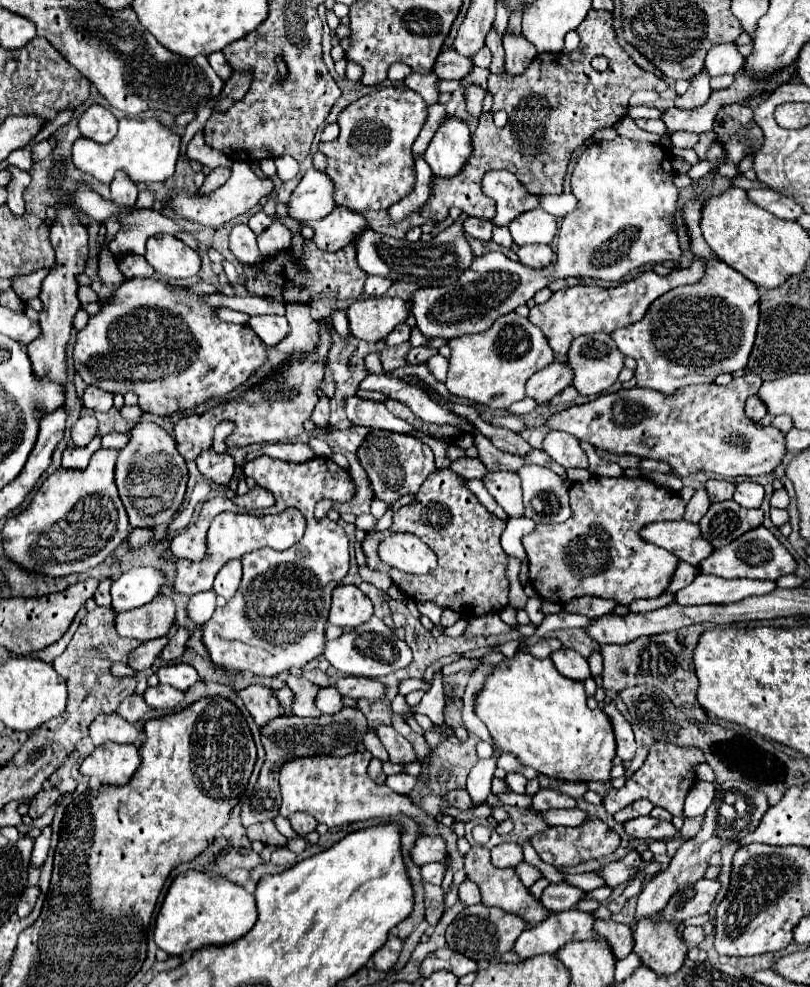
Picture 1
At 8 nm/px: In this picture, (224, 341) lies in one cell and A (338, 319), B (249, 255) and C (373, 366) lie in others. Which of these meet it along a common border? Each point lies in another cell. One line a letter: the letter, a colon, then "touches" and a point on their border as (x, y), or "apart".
A: apart
B: apart
C: apart

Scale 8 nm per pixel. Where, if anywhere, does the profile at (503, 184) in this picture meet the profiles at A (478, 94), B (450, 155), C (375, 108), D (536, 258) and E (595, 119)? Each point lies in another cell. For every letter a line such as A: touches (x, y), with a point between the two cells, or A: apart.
A: apart
B: apart
C: apart
D: apart
E: touches (515, 178)

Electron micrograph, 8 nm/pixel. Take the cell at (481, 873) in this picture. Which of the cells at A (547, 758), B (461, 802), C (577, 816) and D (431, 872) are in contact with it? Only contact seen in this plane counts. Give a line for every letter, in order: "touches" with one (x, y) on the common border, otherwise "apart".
A: apart
B: apart
C: apart
D: apart

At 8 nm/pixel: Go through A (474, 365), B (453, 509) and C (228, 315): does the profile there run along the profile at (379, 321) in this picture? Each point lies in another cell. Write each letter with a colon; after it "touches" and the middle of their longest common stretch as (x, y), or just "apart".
A: apart
B: apart
C: apart

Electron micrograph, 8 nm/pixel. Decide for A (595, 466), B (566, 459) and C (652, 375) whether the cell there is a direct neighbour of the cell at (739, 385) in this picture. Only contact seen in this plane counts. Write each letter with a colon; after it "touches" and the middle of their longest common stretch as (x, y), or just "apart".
A: touches (589, 444)
B: touches (567, 432)
C: touches (676, 390)

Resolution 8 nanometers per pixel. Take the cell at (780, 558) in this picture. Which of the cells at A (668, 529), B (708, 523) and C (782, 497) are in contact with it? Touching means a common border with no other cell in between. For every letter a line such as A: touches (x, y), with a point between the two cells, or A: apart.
A: touches (706, 558)
B: touches (739, 536)
C: apart

